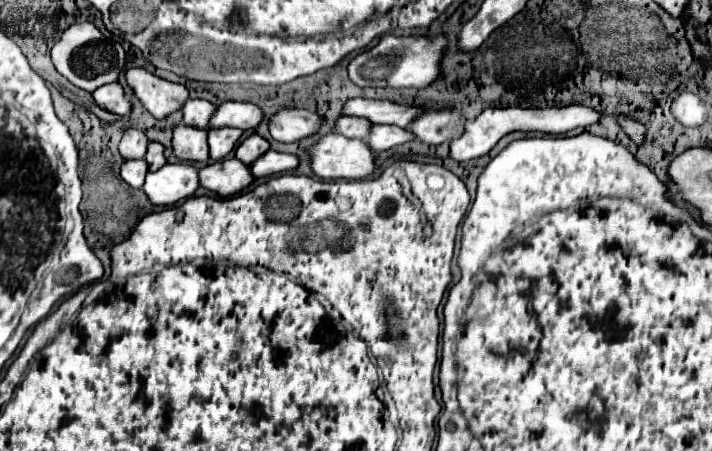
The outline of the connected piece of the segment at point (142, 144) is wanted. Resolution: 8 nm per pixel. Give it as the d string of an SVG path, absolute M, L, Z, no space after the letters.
M126 129L120 141L120 155L124 159L142 159L146 153L146 145L148 145L148 139L142 131Z

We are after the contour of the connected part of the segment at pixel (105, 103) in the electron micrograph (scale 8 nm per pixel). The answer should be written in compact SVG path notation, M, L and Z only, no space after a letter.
M110 83L110 85L102 85L98 87L94 93L92 93L94 101L110 111L110 113L116 113L116 115L122 115L122 117L128 117L132 113L132 103L126 99L124 95L124 89L120 83Z

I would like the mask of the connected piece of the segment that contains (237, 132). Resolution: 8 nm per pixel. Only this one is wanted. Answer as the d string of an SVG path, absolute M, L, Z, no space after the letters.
M220 127L220 129L210 129L208 131L208 145L210 145L210 159L220 161L224 159L238 143L242 137L242 129L234 127Z

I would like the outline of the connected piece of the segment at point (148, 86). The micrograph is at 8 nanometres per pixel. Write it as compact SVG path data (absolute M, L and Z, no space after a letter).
M128 69L126 81L156 119L164 119L170 113L180 111L188 101L188 89L184 85L160 79L146 69Z

